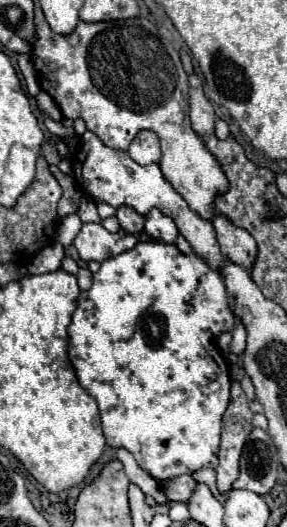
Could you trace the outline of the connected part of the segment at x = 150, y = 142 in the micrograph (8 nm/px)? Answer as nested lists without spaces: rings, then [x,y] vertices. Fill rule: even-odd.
[[[140,131],[130,149],[128,149],[130,157],[140,163],[140,165],[148,165],[148,163],[158,163],[162,153],[160,153],[160,141],[158,141],[158,135],[154,131]]]

